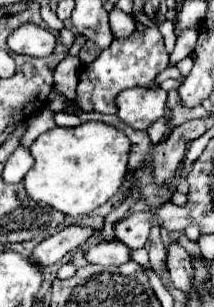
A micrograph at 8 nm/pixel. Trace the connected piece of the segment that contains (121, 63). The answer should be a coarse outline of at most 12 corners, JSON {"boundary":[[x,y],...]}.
{"boundary":[[158,27],[86,41],[74,103],[116,113],[114,99],[168,67]]}

